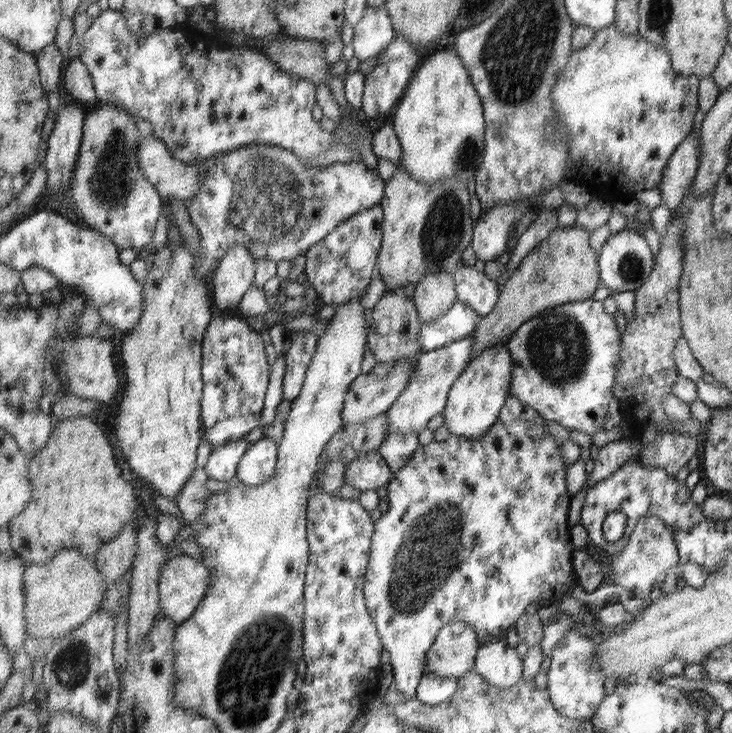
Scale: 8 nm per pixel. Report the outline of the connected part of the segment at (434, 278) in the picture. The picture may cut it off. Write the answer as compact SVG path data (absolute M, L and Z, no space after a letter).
M442 270L424 276L416 285L413 298L424 323L442 318L459 302L453 272Z

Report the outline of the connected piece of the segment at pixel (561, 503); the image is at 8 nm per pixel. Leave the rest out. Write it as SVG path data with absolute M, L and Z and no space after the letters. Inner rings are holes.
M510 396L506 400L498 422L491 427L489 433L481 441L471 441L467 437L449 435L444 442L434 441L425 446L421 445L414 452L413 458L389 482L386 488L388 509L375 522L364 592L367 599L365 604L373 617L377 633L383 641L383 650L387 650L390 655L395 684L406 701L417 698L418 686L427 669L427 652L434 647L442 628L450 622L462 620L470 624L475 632L479 633L479 645L483 646L491 639L506 636L507 630L511 626L515 626L518 620L525 615L527 606L531 606L531 604L538 604L538 607L544 604L555 605L575 590L575 586L578 584L575 568L573 568L575 547L573 547L569 533L571 527L569 506L571 506L572 495L567 490L567 480L565 480L569 465L561 459L561 444L554 442L543 427L546 423L534 408L525 406L518 398Z

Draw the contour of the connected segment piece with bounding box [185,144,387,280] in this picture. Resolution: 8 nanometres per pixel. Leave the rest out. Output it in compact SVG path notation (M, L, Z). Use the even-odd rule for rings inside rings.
M270 144L219 152L201 164L205 169L205 182L197 196L185 202L191 221L201 235L200 243L191 250L194 253L194 271L198 278L209 280L235 244L246 246L257 260L267 256L275 262L291 261L305 255L314 244L325 241L335 228L358 212L381 205L387 190L387 184L381 180L377 170L371 171L365 162L309 168L294 151Z

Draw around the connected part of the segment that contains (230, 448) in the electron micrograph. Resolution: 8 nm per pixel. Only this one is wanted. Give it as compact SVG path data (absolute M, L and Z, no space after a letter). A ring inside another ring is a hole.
M242 439L235 443L213 447L205 464L207 474L215 480L227 483L234 481L239 463L250 446L247 440Z

